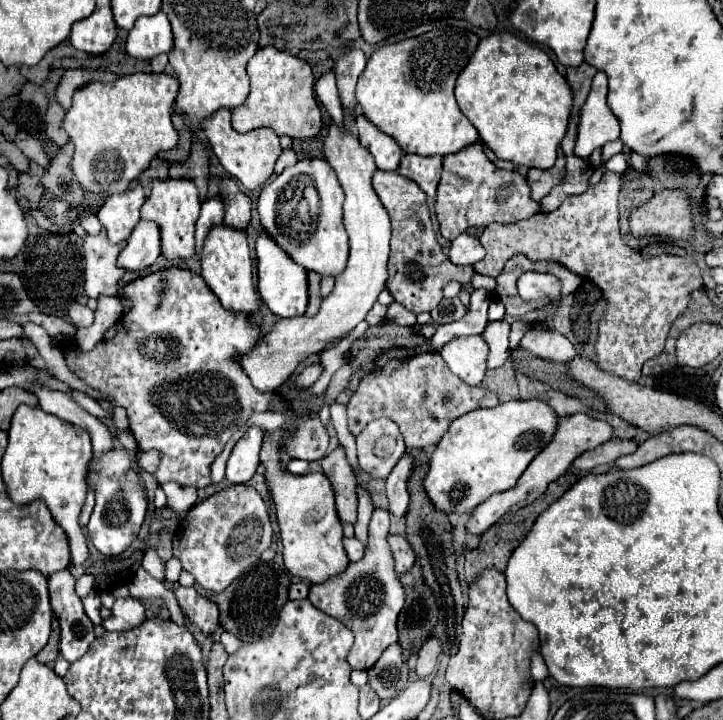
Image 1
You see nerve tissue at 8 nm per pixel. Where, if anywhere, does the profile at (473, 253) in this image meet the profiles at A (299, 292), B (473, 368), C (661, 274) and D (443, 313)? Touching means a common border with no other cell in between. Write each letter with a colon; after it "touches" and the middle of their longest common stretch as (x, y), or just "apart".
A: apart
B: apart
C: touches (484, 250)
D: apart

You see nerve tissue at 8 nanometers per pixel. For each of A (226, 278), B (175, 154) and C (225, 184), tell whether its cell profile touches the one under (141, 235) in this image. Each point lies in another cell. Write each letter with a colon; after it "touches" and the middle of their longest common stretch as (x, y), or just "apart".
A: apart
B: apart
C: apart

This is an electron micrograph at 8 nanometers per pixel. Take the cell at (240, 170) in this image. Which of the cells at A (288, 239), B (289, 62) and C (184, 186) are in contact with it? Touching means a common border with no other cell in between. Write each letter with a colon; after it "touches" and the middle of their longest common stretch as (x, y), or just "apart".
A: touches (266, 183)
B: touches (252, 129)
C: apart

